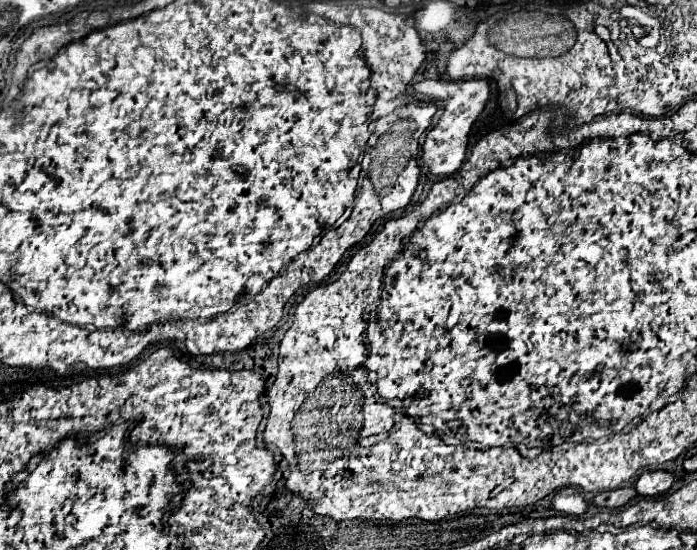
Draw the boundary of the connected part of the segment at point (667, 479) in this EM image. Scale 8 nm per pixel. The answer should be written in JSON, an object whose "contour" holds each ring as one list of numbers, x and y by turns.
{"contour":[[644,471,634,489,638,495,644,495,644,497,652,497,652,495,660,495,660,493,666,493,672,485,674,477,668,473,668,471]]}

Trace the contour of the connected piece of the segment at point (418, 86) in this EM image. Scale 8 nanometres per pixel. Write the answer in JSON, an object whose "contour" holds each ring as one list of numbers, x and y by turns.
{"contour":[[464,79,464,81,420,81,412,85,414,93,420,95,432,95,436,101,444,101,444,113,438,121,438,125,426,135,422,157,418,159,420,167,432,173,434,177,450,177,454,171,460,169,464,155,466,155,466,143,468,143,468,131,476,117,482,113,488,97,490,97,490,85,486,79]]}

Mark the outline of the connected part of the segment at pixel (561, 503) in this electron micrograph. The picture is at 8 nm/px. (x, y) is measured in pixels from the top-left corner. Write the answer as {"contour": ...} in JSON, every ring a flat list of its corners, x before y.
{"contour":[[566,487,554,495,552,507,566,515,582,515,586,511,586,501,574,487]]}

